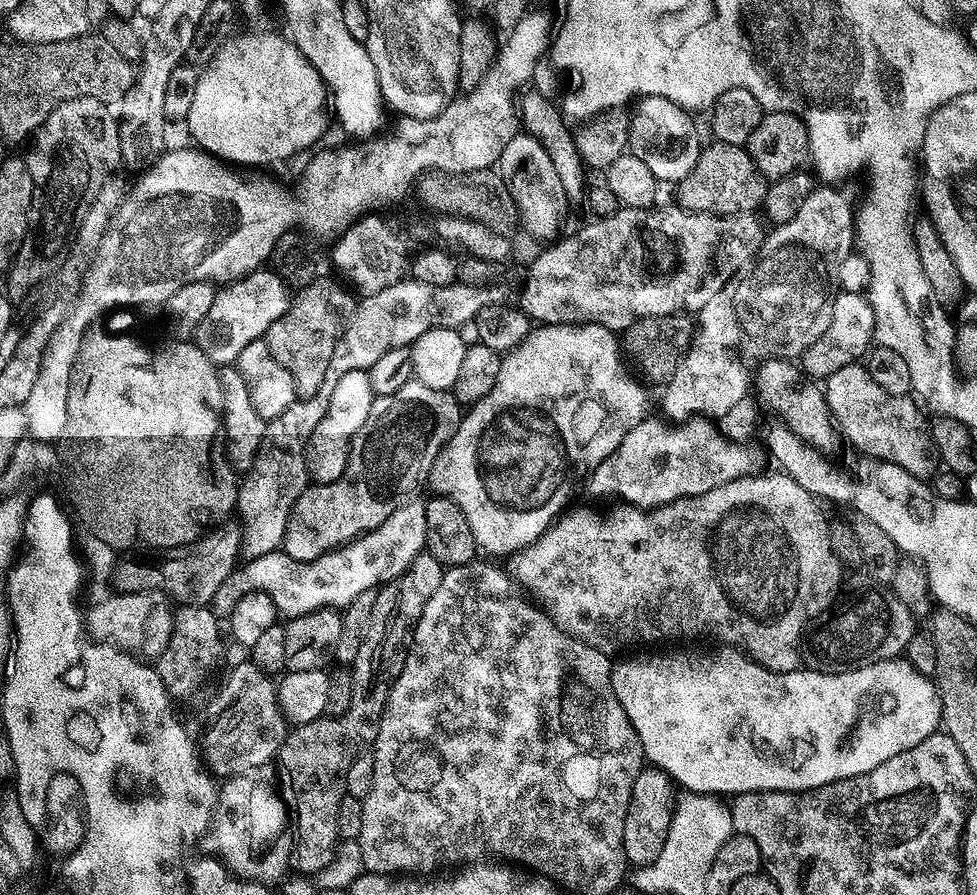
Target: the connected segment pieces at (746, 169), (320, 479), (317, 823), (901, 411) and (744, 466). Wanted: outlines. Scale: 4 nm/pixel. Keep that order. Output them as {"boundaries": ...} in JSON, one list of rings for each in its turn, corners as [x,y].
{"boundaries":[[[[712,142],[701,151],[690,174],[679,181],[679,207],[687,212],[705,212],[715,216],[729,216],[739,212],[756,212],[763,205],[769,181],[754,166],[747,147],[739,144]]],[[[350,370],[342,374],[338,386],[334,386],[334,395],[330,397],[330,406],[326,406],[326,414],[322,414],[322,422],[314,426],[314,434],[308,443],[308,474],[315,483],[325,484],[342,478],[348,465],[348,451],[352,445],[354,434],[362,430],[362,422],[370,415],[370,406],[374,393],[370,386],[370,378],[365,370]]],[[[425,550],[418,553],[414,562],[410,562],[410,566],[402,575],[387,581],[377,591],[374,614],[370,614],[370,626],[366,630],[366,638],[350,665],[354,682],[354,698],[350,702],[350,710],[346,710],[346,714],[341,716],[325,714],[314,722],[297,724],[284,737],[278,753],[278,765],[280,764],[281,768],[280,780],[285,788],[282,795],[290,813],[290,836],[292,832],[290,868],[293,873],[296,871],[308,878],[315,877],[317,872],[330,866],[330,862],[335,858],[341,841],[338,830],[338,808],[346,793],[346,770],[350,770],[350,762],[354,762],[354,758],[361,755],[375,741],[392,683],[396,681],[400,667],[404,665],[404,653],[412,630],[418,618],[422,618],[422,610],[426,610],[426,602],[434,598],[434,590],[438,590],[438,582],[442,582],[445,571],[444,565],[438,562],[438,558],[434,558]]],[[[857,362],[842,366],[842,370],[834,370],[823,381],[822,393],[824,405],[839,435],[841,432],[860,454],[877,460],[888,460],[921,478],[931,477],[937,471],[934,449],[926,433],[926,420],[924,424],[917,401],[908,396],[892,396],[882,390],[878,382],[870,378],[863,363]]],[[[646,418],[641,424],[634,426],[634,430],[630,430],[626,438],[622,438],[620,445],[608,457],[587,473],[589,490],[596,496],[617,496],[618,499],[625,500],[625,505],[647,510],[661,508],[664,504],[687,496],[706,494],[718,486],[724,486],[726,482],[736,481],[755,471],[754,456],[748,448],[750,446],[725,439],[716,431],[711,419],[693,418],[668,428],[656,425],[652,418]]]]}

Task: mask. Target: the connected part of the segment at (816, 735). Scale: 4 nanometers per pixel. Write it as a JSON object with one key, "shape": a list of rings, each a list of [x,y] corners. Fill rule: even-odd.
{"shape":[[[719,647],[713,652],[656,652],[653,656],[632,656],[629,660],[612,664],[612,692],[640,740],[645,761],[665,772],[681,789],[689,792],[701,792],[717,798],[735,798],[744,792],[805,792],[842,778],[866,774],[866,770],[874,770],[874,766],[882,766],[886,758],[894,758],[894,754],[910,750],[910,746],[916,746],[941,727],[940,698],[935,683],[927,675],[916,671],[907,659],[874,662],[849,672],[772,672],[735,647]]]}

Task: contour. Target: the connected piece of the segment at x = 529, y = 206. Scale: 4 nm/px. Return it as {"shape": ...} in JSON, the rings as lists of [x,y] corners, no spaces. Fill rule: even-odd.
{"shape":[[[518,132],[506,145],[496,163],[510,198],[520,215],[523,231],[532,236],[548,236],[556,228],[556,219],[560,216],[560,208],[556,205],[556,196],[561,193],[561,182],[553,168],[550,154],[535,137]]]}

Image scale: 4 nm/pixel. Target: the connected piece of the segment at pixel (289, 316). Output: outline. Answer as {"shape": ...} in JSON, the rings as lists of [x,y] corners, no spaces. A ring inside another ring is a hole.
{"shape":[[[317,278],[301,287],[300,294],[289,303],[286,314],[271,324],[262,337],[270,346],[274,358],[290,370],[299,399],[305,400],[318,394],[318,386],[322,386],[322,378],[326,378],[326,369],[330,367],[330,358],[334,358],[334,346],[356,309],[353,293],[343,283],[340,284]]]}

